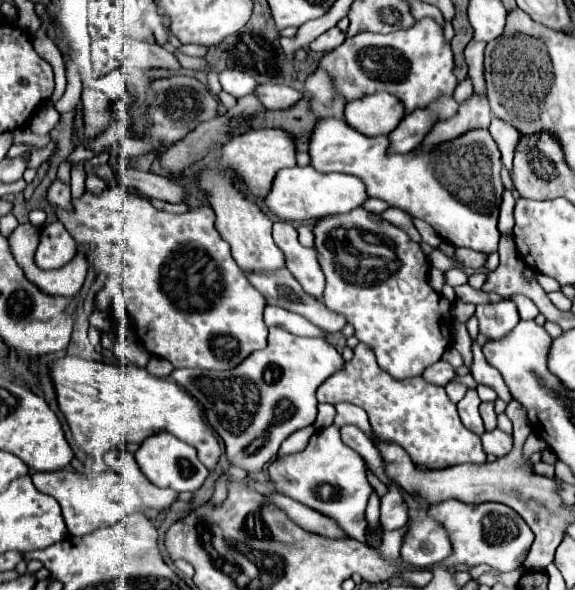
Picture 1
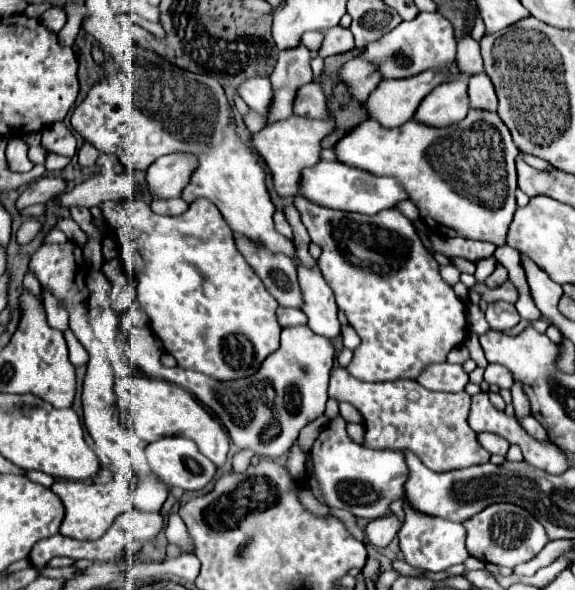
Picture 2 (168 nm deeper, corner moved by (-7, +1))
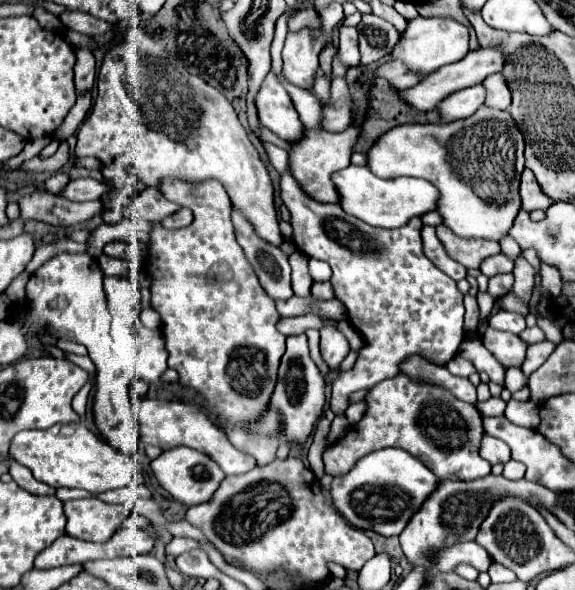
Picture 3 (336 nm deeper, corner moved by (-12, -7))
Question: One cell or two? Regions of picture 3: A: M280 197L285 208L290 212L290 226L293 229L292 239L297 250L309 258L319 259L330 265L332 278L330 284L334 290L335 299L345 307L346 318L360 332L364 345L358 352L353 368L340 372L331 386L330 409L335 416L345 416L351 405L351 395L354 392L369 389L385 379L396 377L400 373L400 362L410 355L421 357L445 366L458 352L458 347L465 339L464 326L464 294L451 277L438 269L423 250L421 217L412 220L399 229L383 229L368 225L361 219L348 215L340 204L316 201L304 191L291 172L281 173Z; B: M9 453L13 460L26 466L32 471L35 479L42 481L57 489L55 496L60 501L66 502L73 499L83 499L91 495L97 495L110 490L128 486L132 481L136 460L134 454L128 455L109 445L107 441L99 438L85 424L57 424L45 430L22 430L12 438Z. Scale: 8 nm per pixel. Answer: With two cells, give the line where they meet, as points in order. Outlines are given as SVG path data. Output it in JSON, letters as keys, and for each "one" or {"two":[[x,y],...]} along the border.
{"A":"one","B":{"two":[[57,489],[60,486],[77,487],[91,494]]}}

